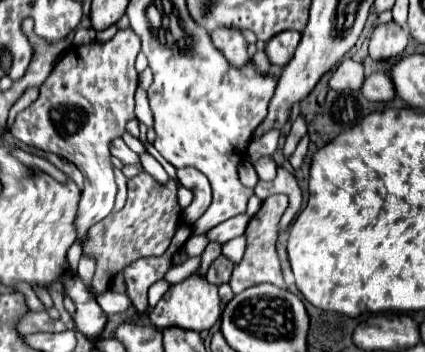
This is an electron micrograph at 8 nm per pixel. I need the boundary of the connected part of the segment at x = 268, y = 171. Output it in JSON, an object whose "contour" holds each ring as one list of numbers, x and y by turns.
{"contour":[[262,156,254,162,254,168,260,176,260,180,274,180,276,178,276,162,272,156]]}

